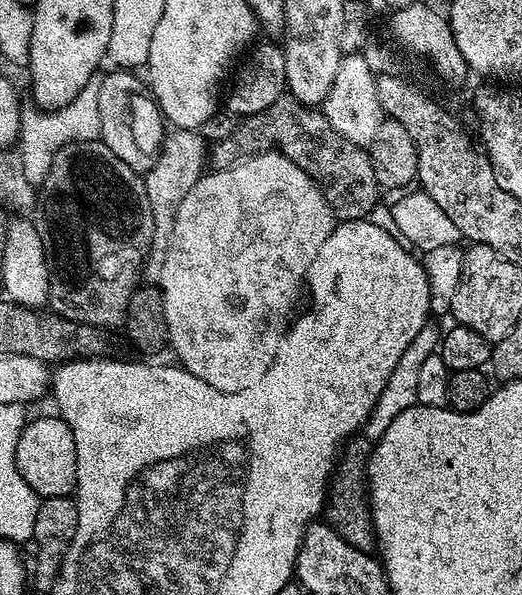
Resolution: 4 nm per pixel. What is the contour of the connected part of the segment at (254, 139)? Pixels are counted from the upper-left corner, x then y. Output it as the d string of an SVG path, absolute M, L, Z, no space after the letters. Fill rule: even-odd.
M282 97L275 105L267 105L263 113L248 116L238 126L227 141L212 144L207 155L207 163L212 170L231 169L240 160L250 155L266 155L269 151L279 151L286 155L303 173L313 178L320 187L323 197L338 220L363 219L371 215L381 186L375 177L374 163L366 148L347 141L327 121L324 110L316 106L300 103L292 97Z

